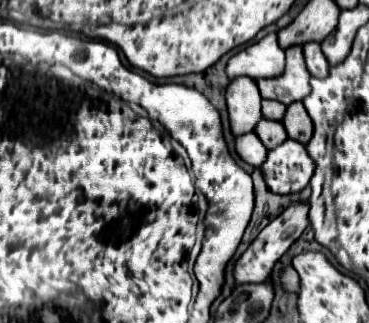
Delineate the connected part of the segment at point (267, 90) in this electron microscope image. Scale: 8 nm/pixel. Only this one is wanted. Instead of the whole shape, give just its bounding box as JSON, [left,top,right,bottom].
[258,48,312,104]

